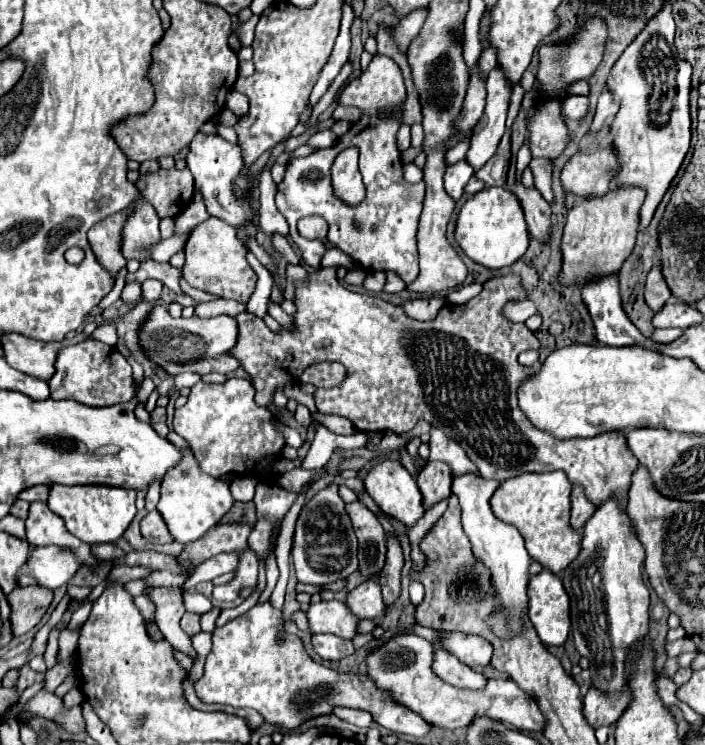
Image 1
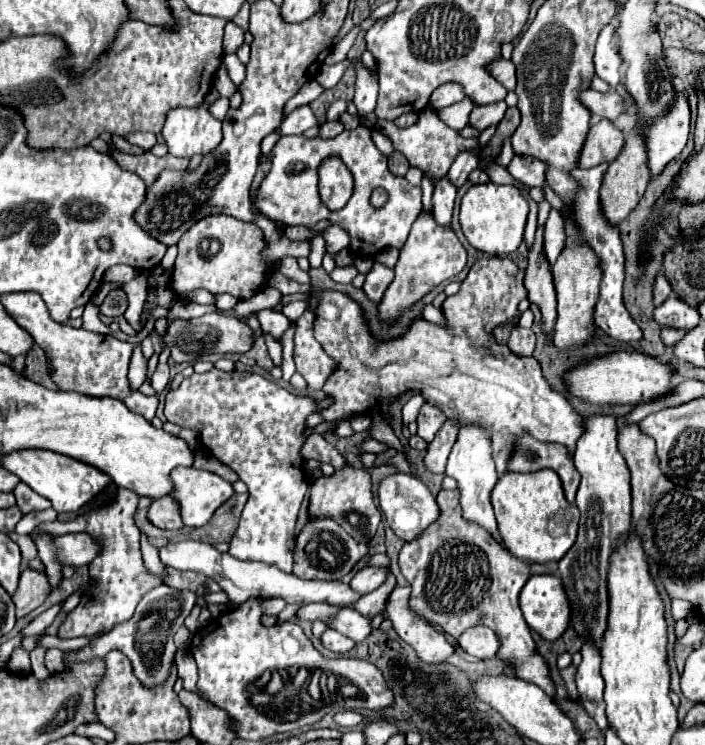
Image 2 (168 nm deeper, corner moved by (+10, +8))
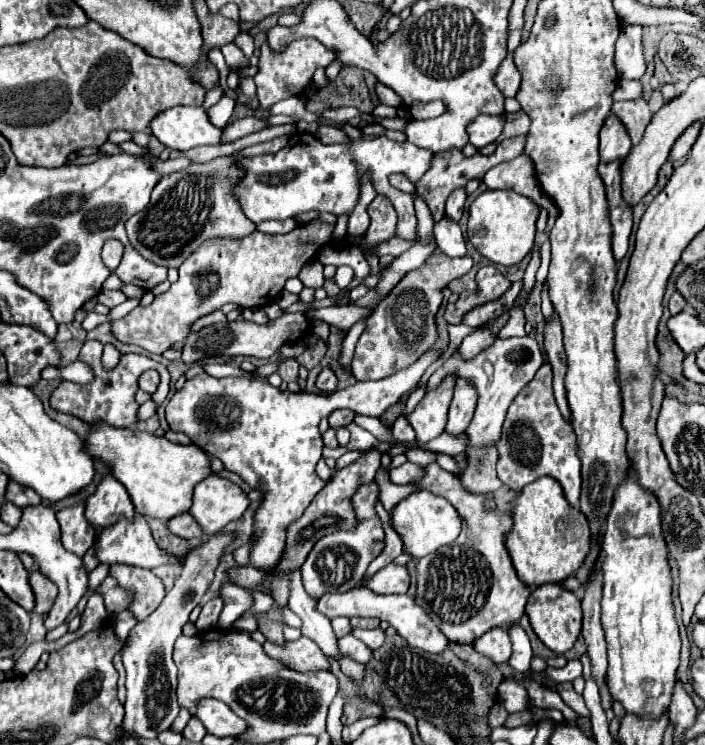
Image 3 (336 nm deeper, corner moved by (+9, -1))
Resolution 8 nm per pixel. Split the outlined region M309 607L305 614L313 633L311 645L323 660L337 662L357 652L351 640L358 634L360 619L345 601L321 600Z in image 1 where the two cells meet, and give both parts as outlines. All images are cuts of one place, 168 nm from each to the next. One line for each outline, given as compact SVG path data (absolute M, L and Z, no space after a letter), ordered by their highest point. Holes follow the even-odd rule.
M321 600L310 604L305 612L312 633L329 633L351 641L358 634L360 619L355 616L345 601Z
M313 633L311 645L314 651L329 662L337 662L355 654L357 649L351 641L329 633Z

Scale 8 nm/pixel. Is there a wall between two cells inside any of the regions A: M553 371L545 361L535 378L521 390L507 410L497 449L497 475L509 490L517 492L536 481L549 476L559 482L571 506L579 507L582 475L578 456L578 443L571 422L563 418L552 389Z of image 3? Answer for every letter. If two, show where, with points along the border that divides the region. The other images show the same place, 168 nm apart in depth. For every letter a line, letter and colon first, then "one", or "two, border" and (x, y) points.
A: one

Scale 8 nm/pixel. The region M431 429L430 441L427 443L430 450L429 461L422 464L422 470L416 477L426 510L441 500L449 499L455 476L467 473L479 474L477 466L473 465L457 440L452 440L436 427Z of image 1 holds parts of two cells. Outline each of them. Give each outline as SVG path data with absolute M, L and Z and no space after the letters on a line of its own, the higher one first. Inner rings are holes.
M432 427L429 435L429 461L446 462L452 469L452 475L467 473L479 474L477 466L473 465L464 449L457 440L452 440L444 431Z
M441 461L424 462L421 469L416 479L422 492L424 509L427 510L441 500L449 499L454 475L451 467Z

